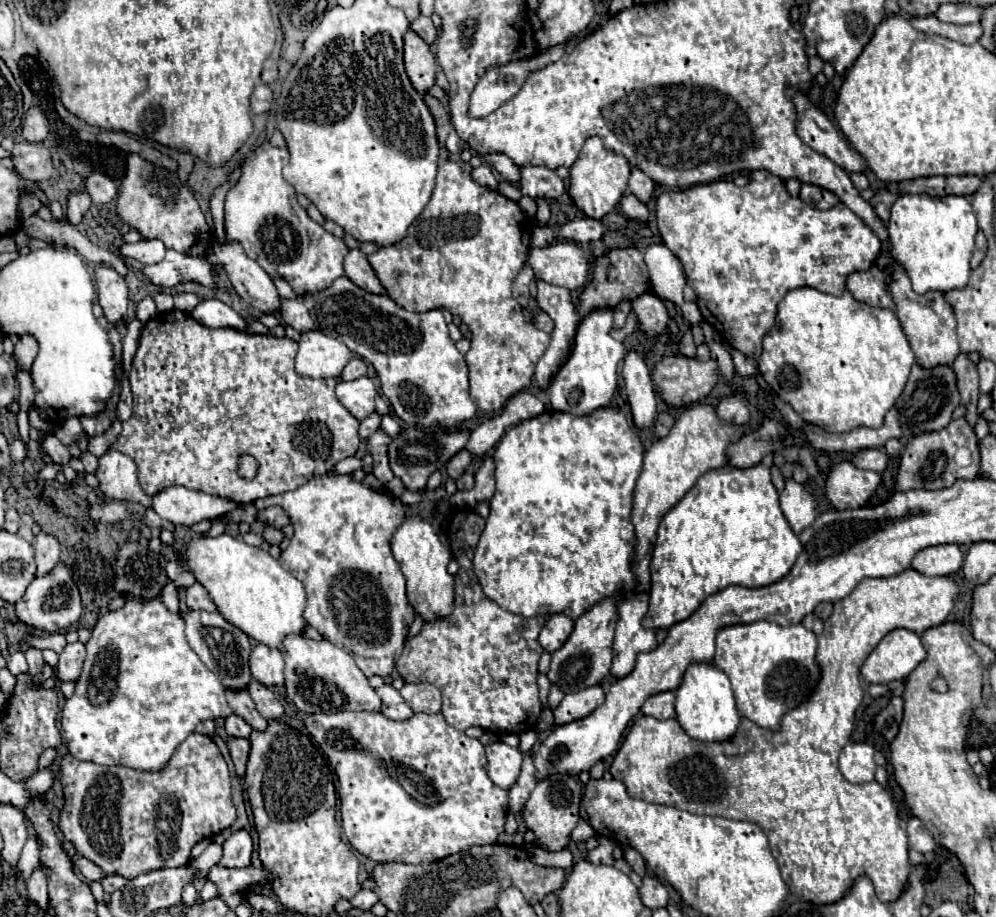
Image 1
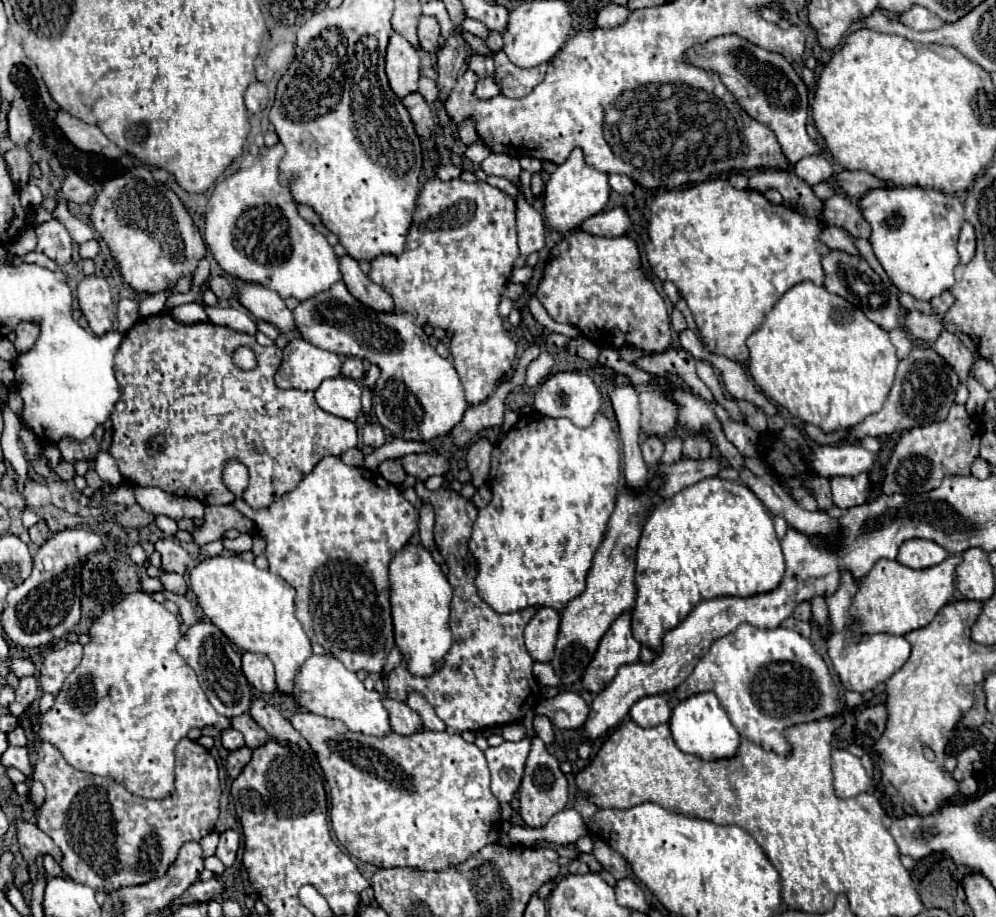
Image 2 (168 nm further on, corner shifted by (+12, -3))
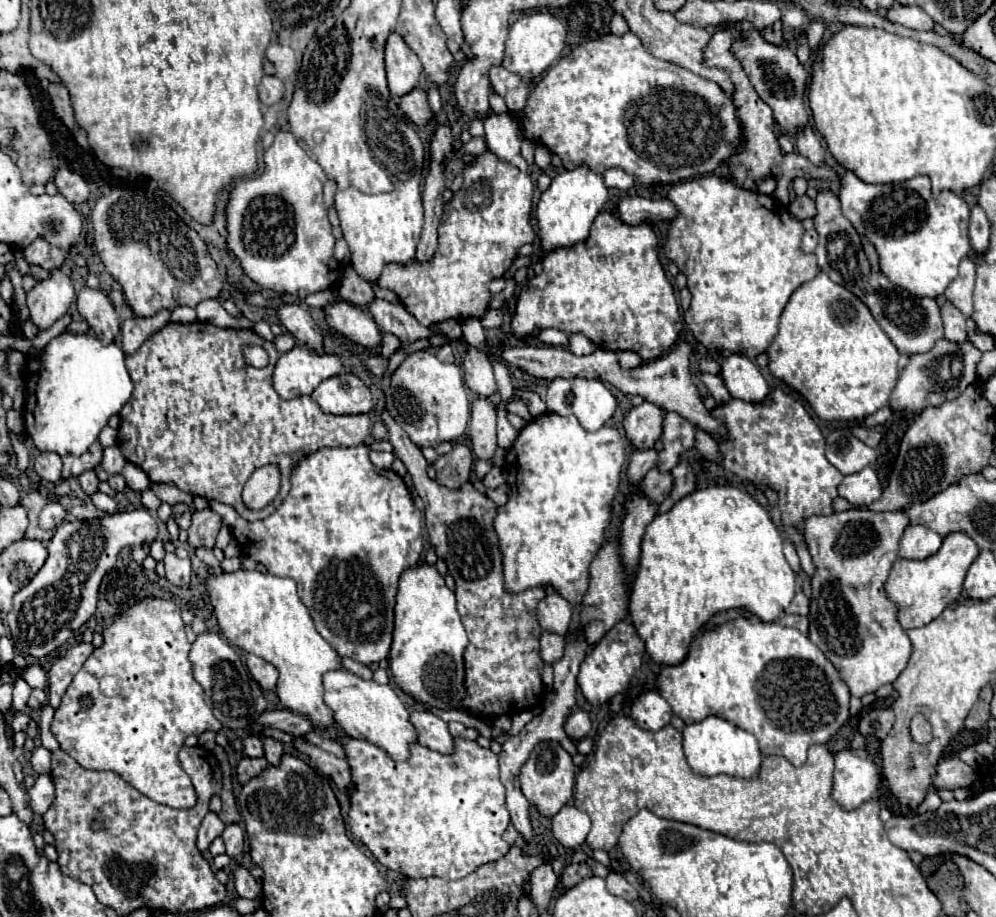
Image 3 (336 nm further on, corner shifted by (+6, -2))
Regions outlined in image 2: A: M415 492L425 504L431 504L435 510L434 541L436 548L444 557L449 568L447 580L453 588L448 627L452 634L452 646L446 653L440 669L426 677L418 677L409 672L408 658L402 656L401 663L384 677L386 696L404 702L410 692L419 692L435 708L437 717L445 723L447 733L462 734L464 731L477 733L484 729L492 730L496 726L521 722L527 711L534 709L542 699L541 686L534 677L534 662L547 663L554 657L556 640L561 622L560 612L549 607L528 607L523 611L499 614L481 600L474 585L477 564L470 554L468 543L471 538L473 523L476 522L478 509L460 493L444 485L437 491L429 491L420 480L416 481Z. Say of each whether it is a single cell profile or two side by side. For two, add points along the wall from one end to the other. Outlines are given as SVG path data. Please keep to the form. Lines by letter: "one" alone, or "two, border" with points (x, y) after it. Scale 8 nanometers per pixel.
A: two, border (537, 609), (523, 629), (524, 647), (533, 662)

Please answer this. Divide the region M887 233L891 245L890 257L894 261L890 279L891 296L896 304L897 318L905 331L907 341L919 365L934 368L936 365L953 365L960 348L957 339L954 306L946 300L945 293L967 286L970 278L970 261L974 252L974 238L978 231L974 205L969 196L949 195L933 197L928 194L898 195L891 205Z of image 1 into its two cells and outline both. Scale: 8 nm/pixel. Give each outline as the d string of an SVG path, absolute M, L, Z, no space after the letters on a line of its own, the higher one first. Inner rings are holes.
M928 194L898 195L891 205L887 233L890 257L903 268L917 294L950 292L967 286L974 238L978 231L974 205L969 196L933 197Z
M894 263L890 269L891 296L896 304L897 318L905 331L907 341L915 354L919 365L934 368L936 365L953 365L960 348L957 339L954 306L946 300L945 293L930 291L917 294L912 290L911 280L899 264Z

